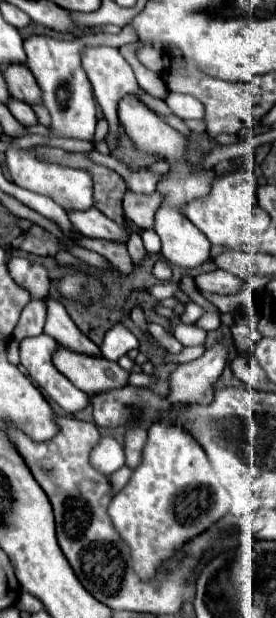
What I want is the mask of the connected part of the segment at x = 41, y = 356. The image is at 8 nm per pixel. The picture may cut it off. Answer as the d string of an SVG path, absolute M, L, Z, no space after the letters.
M49 335L27 337L19 345L21 365L29 371L33 383L63 411L79 413L89 405L89 395L71 385L67 377L63 377L51 365L51 353L55 351L55 341Z

